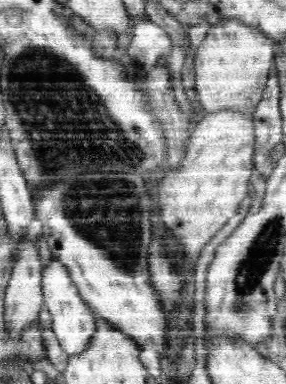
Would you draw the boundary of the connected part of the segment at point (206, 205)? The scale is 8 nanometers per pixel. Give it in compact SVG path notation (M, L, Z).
M229 111L214 114L201 113L198 122L191 126L184 159L178 165L182 166L182 169L178 173L170 171L166 179L160 183L162 219L168 225L168 229L176 235L176 239L182 243L182 249L188 261L198 259L204 245L226 225L230 217L236 215L242 201L248 195L256 150L253 118L254 115L243 117L240 113L229 113Z

